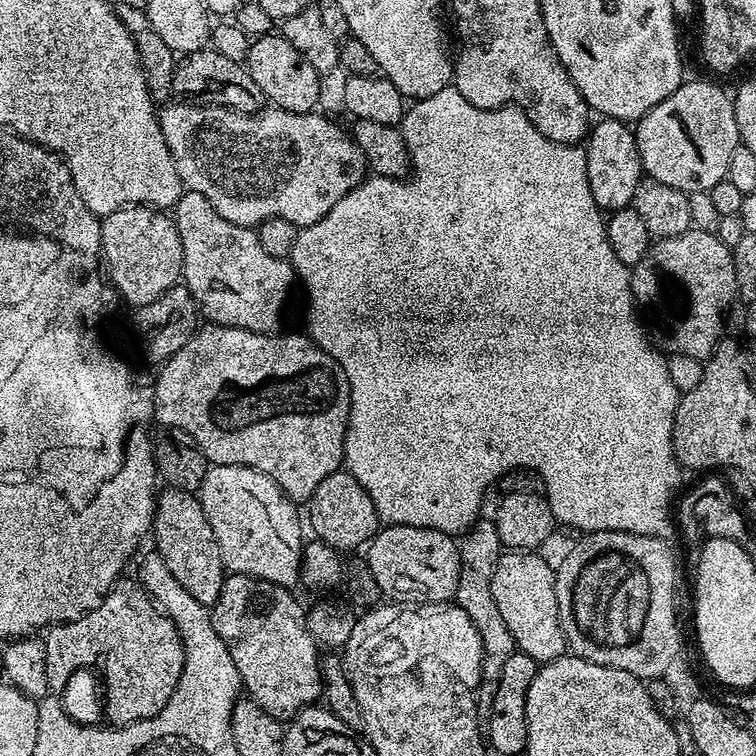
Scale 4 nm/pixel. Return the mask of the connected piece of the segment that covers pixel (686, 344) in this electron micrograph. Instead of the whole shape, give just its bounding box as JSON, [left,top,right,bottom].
[631,228,738,361]

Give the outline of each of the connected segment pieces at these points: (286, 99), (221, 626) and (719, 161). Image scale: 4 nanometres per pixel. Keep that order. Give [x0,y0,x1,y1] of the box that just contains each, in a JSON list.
[[246,34,321,112],[210,574,324,722],[634,80,740,193]]

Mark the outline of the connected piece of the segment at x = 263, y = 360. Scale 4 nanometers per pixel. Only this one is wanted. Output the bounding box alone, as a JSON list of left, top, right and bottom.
[152,322,350,502]

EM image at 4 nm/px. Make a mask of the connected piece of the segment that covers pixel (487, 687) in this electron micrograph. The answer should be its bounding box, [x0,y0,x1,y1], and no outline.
[454,519,517,722]

